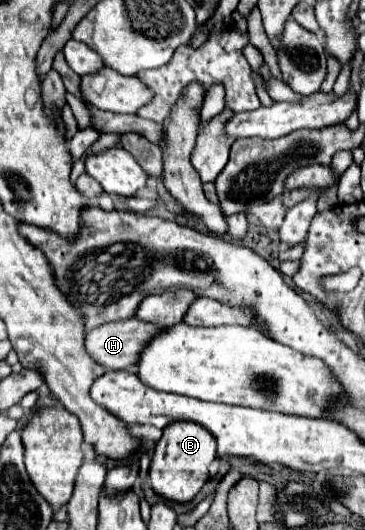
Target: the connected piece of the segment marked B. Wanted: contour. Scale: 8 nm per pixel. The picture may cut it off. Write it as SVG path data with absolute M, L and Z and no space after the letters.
M178 421L164 427L162 439L156 443L152 463L150 463L150 485L156 493L166 499L188 503L202 489L202 485L210 477L210 465L216 459L216 443L210 431L206 431L198 423Z

